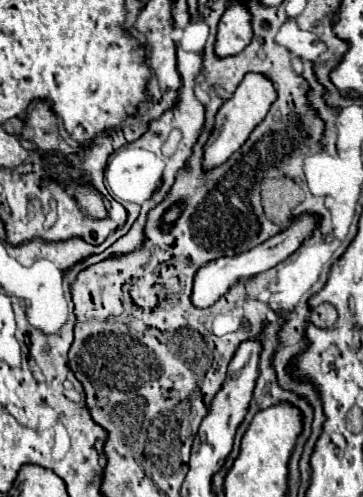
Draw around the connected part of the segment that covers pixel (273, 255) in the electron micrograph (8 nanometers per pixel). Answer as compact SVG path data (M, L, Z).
M302 212L298 214L296 218L292 218L290 226L286 226L284 230L280 230L276 236L272 236L272 240L266 240L264 244L248 250L248 252L242 252L242 254L234 254L234 256L226 256L226 258L218 258L218 260L212 260L208 262L206 266L202 266L198 272L196 272L196 278L194 278L194 292L192 292L192 302L194 306L198 308L208 308L212 306L222 294L228 292L228 288L232 284L236 284L238 280L244 280L244 278L250 278L250 276L256 276L260 272L266 272L270 268L274 268L276 264L284 262L292 252L296 252L312 234L314 230L318 228L318 222L320 222L320 216L318 214L310 214L310 212Z

